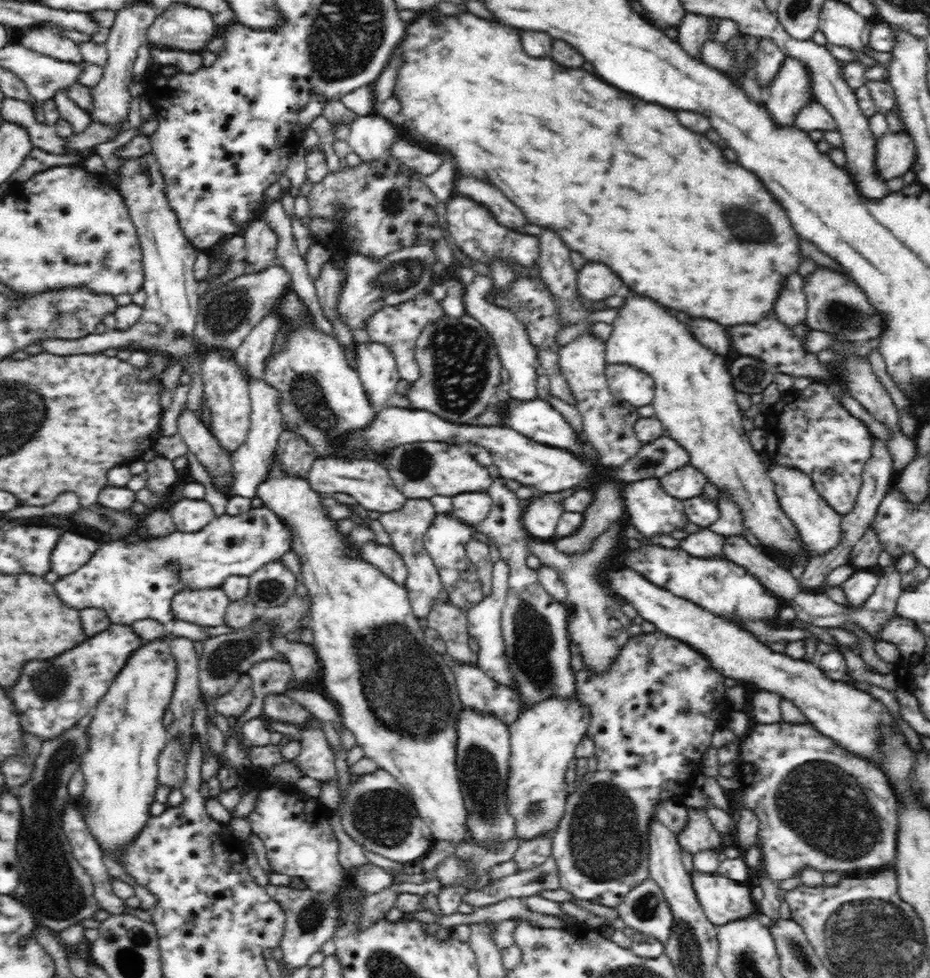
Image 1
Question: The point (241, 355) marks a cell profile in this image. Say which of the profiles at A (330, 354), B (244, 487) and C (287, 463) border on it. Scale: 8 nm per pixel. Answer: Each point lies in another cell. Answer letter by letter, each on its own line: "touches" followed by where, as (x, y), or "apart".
A: touches (264, 365)
B: touches (257, 378)
C: apart

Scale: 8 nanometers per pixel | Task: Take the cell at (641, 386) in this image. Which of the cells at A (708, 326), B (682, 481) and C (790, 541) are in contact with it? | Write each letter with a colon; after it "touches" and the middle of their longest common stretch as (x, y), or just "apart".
A: apart
B: apart
C: touches (641, 370)

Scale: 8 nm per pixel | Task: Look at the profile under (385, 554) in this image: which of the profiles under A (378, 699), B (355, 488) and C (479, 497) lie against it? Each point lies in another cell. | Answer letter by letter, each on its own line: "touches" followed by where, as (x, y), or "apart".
A: touches (382, 572)
B: apart
C: apart

